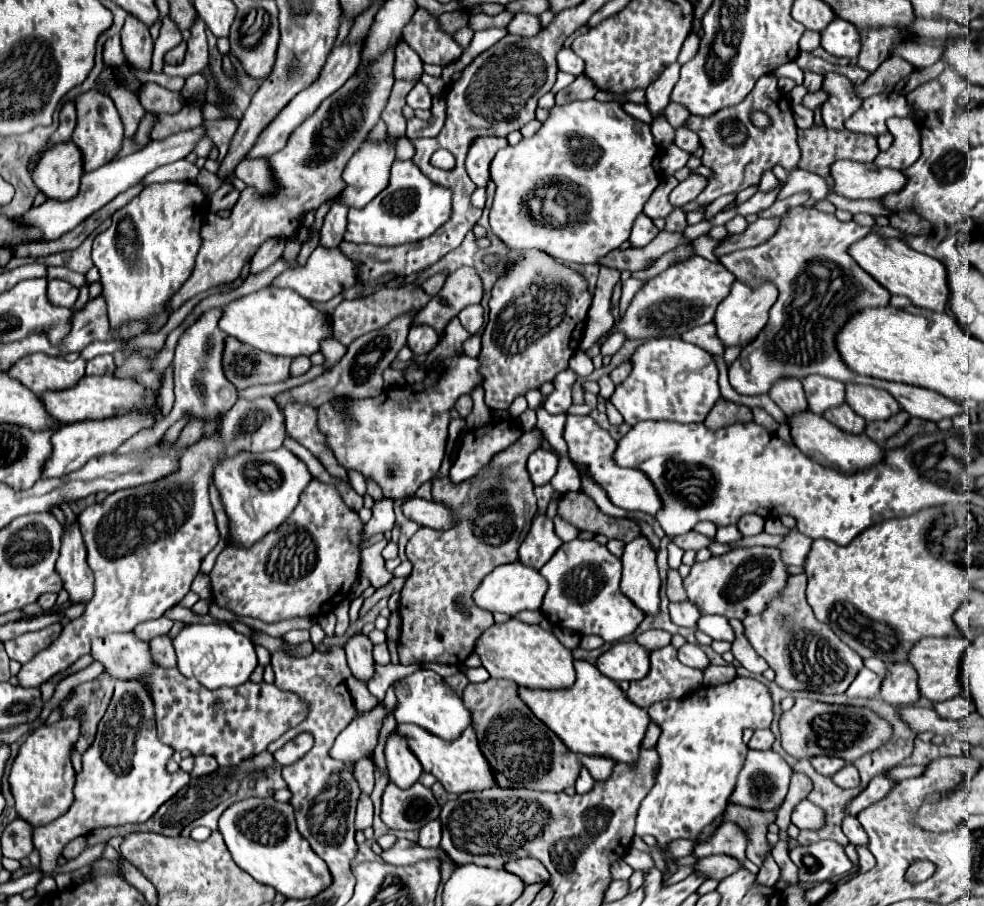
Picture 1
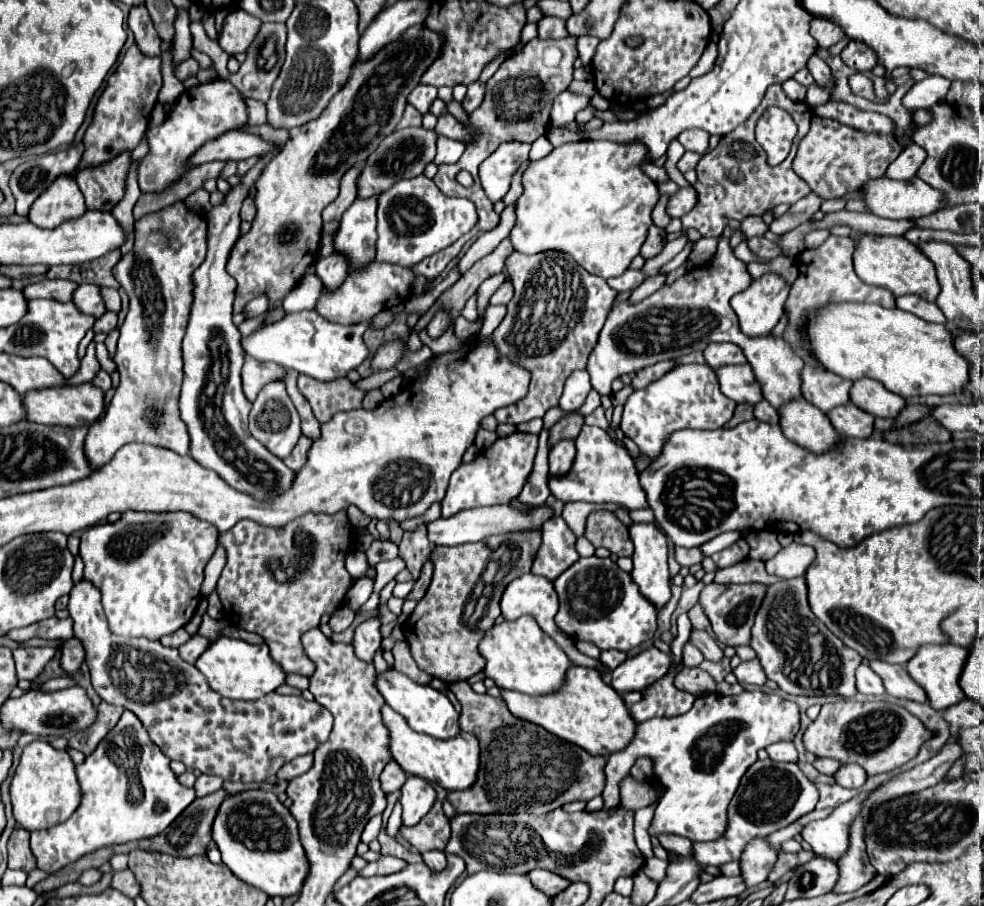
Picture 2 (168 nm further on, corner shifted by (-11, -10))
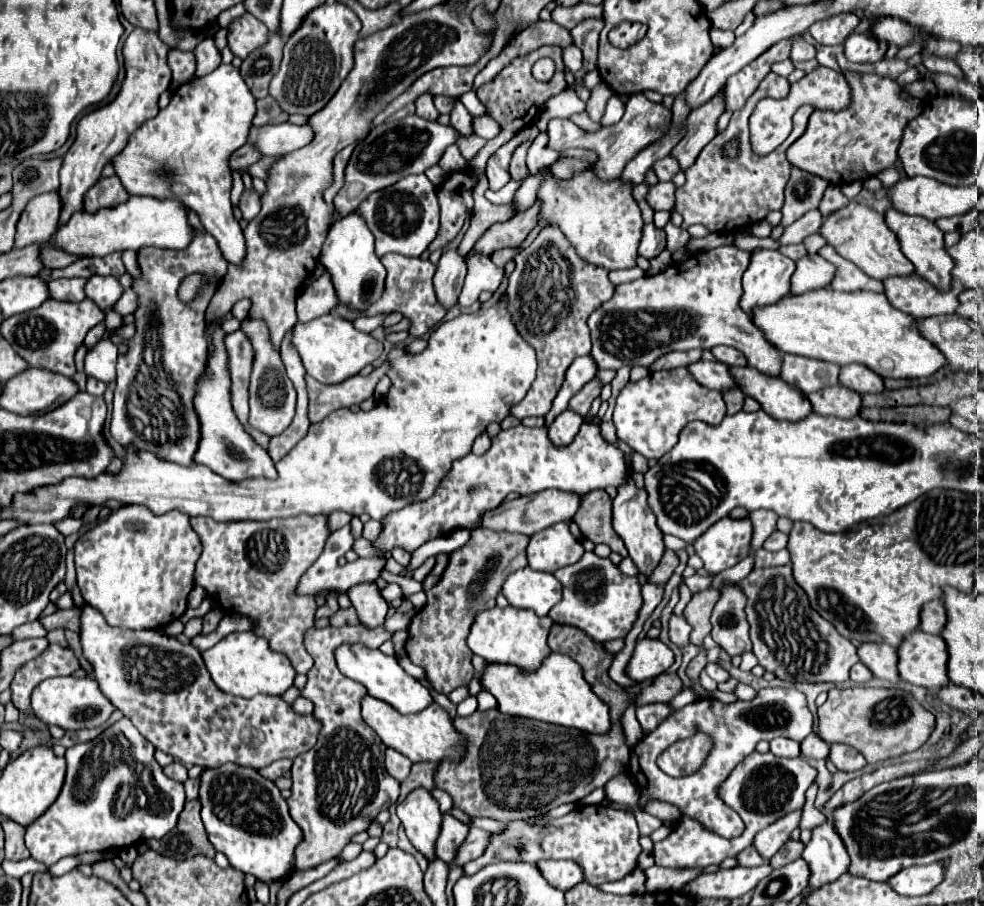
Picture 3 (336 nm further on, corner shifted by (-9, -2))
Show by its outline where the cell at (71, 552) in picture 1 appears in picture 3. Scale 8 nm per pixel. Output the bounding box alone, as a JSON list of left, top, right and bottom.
[82,608,318,770]

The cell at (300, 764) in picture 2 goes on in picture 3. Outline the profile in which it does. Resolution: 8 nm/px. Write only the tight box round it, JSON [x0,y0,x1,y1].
[260,760,292,780]

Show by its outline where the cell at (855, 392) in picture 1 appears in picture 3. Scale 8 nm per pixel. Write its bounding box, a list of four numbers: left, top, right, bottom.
[838,364,884,394]

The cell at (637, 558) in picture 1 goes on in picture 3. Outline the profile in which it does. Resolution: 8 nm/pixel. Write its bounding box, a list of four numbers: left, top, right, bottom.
[612,460,664,574]

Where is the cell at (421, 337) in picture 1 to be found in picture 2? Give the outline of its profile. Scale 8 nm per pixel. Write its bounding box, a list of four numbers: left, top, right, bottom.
[426,312,450,338]

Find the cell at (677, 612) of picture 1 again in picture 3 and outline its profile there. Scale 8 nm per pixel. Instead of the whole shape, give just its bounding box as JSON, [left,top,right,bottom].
[704,664,730,684]

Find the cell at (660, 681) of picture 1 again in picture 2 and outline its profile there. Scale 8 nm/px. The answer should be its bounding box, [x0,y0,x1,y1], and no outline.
[630,662,696,722]

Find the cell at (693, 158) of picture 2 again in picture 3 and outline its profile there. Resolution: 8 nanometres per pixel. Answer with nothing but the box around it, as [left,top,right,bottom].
[652,158,678,182]

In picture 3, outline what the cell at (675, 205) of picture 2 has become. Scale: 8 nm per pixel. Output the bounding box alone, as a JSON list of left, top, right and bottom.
[646,182,674,210]

